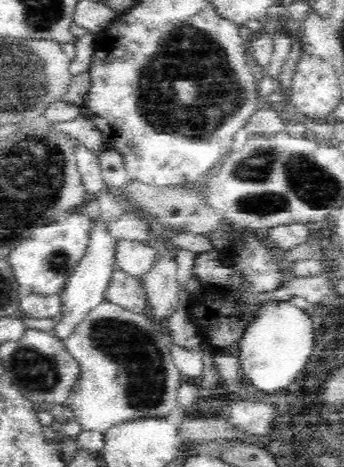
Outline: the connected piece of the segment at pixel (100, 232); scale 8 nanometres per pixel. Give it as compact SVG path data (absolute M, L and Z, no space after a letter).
M99 223L92 230L90 248L86 256L80 259L80 264L74 268L74 272L68 276L64 290L61 292L61 307L63 319L52 329L60 339L64 340L72 329L82 320L93 308L100 306L106 301L106 292L112 280L112 274L116 269L116 246L117 241L108 233L108 230Z

